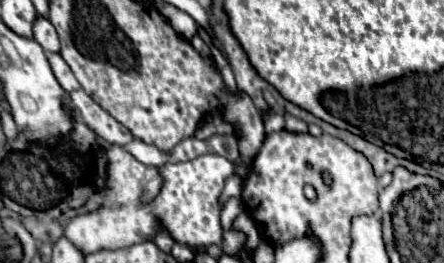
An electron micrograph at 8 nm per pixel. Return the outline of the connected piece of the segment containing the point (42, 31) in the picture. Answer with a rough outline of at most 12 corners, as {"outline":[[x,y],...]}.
{"outline":[[38,16],[34,40],[46,52],[60,52],[60,40],[50,20]]}

